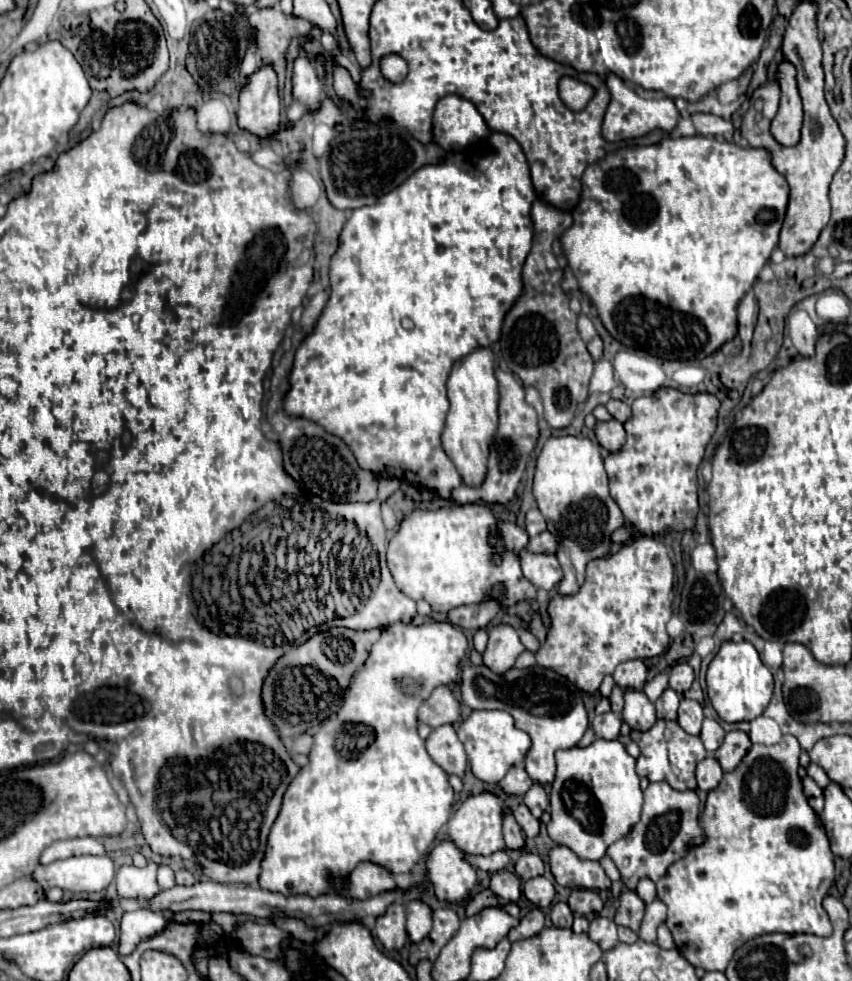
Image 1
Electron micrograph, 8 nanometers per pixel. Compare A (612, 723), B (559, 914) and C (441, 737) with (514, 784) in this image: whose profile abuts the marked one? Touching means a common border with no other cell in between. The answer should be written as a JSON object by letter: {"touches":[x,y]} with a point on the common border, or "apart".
{"A":"apart","B":"apart","C":"apart"}

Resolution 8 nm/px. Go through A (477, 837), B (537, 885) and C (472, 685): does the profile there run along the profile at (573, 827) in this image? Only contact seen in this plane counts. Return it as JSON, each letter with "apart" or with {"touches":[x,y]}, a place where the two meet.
{"A":"apart","B":"apart","C":{"touches":[555,760]}}

